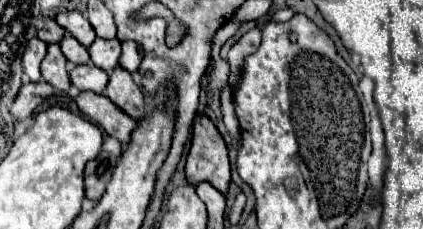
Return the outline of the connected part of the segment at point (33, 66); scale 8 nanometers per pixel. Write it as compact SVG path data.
M32 38L30 44L26 46L26 52L22 56L22 66L24 66L24 72L28 74L28 78L32 82L38 82L42 80L40 76L40 64L46 56L46 44L40 40L40 38Z

